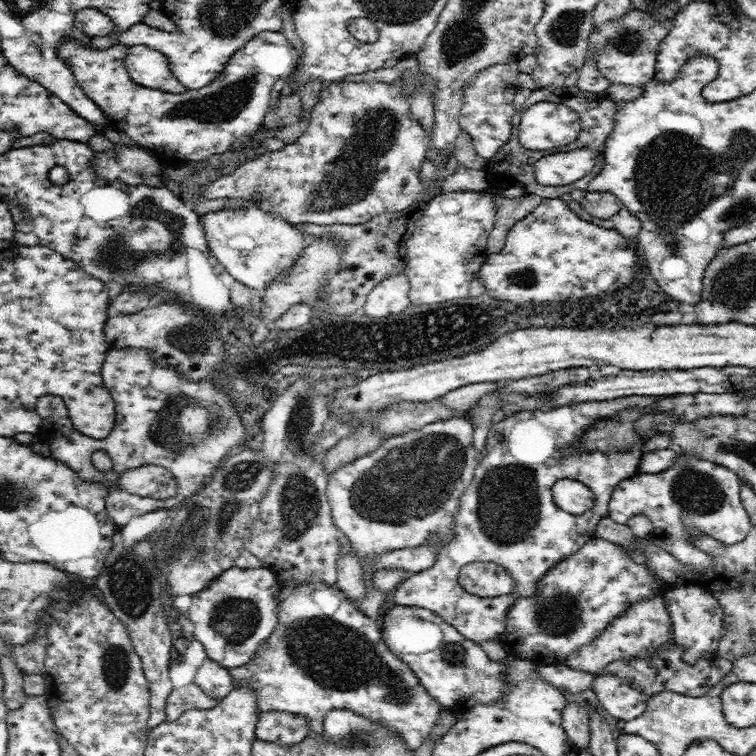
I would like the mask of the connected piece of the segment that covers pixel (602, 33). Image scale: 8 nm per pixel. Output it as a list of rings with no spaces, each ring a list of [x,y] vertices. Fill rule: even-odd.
[[[631,4],[628,12],[622,18],[616,18],[613,22],[593,29],[588,37],[588,53],[586,60],[596,59],[596,65],[604,79],[610,84],[626,84],[644,86],[654,79],[655,64],[660,43],[667,38],[670,28],[674,26],[672,21],[660,23],[653,16],[638,10]]]

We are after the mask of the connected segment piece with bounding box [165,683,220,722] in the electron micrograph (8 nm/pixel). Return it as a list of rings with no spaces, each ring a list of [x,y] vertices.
[[[196,683],[173,689],[166,702],[166,721],[172,722],[190,709],[214,708],[220,700],[207,697]]]

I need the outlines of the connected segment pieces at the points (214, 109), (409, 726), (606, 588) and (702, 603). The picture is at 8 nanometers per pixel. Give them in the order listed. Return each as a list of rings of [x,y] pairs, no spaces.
[[[265,31],[254,36],[242,48],[233,52],[223,71],[210,84],[198,90],[188,89],[182,94],[172,94],[163,90],[148,90],[147,87],[135,83],[124,67],[124,59],[128,46],[116,44],[100,50],[98,46],[89,46],[81,40],[60,40],[58,58],[64,59],[72,69],[76,82],[107,116],[109,127],[118,132],[124,132],[128,138],[137,142],[140,147],[147,148],[151,155],[158,158],[162,167],[178,169],[189,163],[198,163],[213,154],[222,154],[236,148],[244,136],[252,136],[260,126],[263,126],[266,111],[270,106],[272,86],[277,80],[286,80],[296,68],[301,55],[280,32]]]
[[[304,581],[295,585],[280,584],[277,596],[278,624],[259,648],[262,650],[260,654],[242,666],[231,668],[233,684],[249,686],[253,690],[257,710],[260,712],[279,710],[307,718],[308,736],[314,740],[322,740],[323,716],[328,711],[344,708],[387,726],[390,732],[395,732],[402,739],[407,750],[416,752],[432,732],[444,708],[427,693],[416,673],[386,647],[379,620],[360,613],[356,602],[348,599],[336,584],[316,581]]]
[[[592,537],[574,554],[558,561],[540,578],[534,595],[518,597],[506,615],[501,644],[506,655],[519,656],[538,665],[554,665],[590,640],[634,602],[650,600],[660,586],[645,565],[636,564],[625,548]]]
[[[680,586],[666,592],[665,605],[671,618],[673,640],[683,647],[682,657],[686,663],[693,665],[702,655],[717,652],[723,630],[723,613],[713,593],[697,586]]]

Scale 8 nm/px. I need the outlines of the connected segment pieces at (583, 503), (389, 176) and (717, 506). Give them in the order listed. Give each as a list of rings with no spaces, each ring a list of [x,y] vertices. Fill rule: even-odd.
[[[560,479],[552,487],[554,503],[569,515],[590,511],[595,504],[594,493],[586,484],[574,479]]]
[[[342,80],[341,82],[334,81],[325,85],[320,91],[320,99],[318,99],[311,112],[309,124],[299,138],[292,143],[285,144],[280,150],[266,151],[255,159],[248,159],[248,161],[238,165],[234,172],[231,172],[229,175],[216,178],[214,182],[204,185],[199,192],[206,200],[214,200],[214,198],[243,198],[248,200],[246,202],[258,203],[264,211],[270,211],[272,215],[278,215],[295,225],[301,223],[319,224],[320,226],[330,224],[366,224],[366,222],[370,222],[378,214],[406,210],[408,206],[422,198],[424,183],[422,183],[420,171],[422,164],[426,161],[426,148],[432,142],[432,133],[412,117],[409,98],[406,95],[402,95],[402,90],[404,90],[404,87],[400,83],[382,81],[352,82]]]
[[[678,452],[675,463],[664,472],[637,472],[619,482],[609,501],[609,518],[626,525],[628,519],[646,515],[653,522],[650,539],[680,563],[684,563],[686,571],[702,573],[713,563],[713,558],[702,549],[694,547],[686,539],[686,532],[701,532],[725,545],[744,540],[753,524],[742,505],[740,487],[738,475],[726,466]]]

